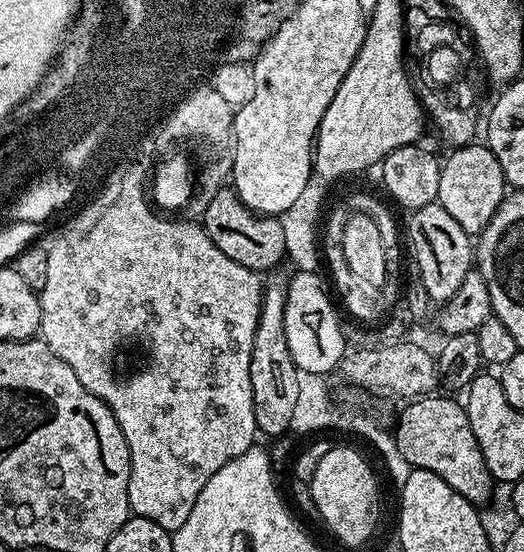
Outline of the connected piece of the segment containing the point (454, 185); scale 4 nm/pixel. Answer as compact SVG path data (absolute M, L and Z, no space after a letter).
M473 141L466 147L455 148L452 156L443 160L438 181L438 202L466 233L473 237L479 236L481 231L490 225L490 217L499 209L501 201L506 194L506 184L502 165L498 165L498 157L479 142Z

